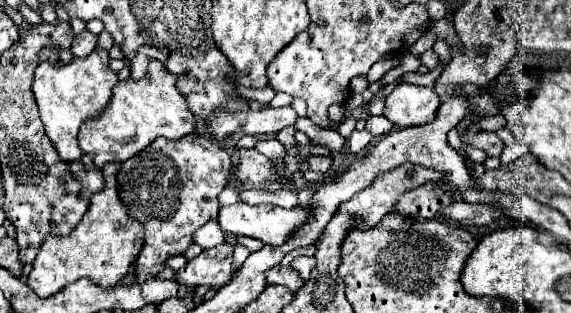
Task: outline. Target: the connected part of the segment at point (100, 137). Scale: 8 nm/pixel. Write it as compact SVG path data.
M150 60L144 78L118 80L118 86L114 86L112 98L104 112L82 122L78 144L84 154L94 156L96 168L102 168L108 162L124 162L132 158L158 136L178 140L186 134L192 134L194 126L194 114L190 114L186 98L182 98L178 92L176 78L162 66L162 62Z

